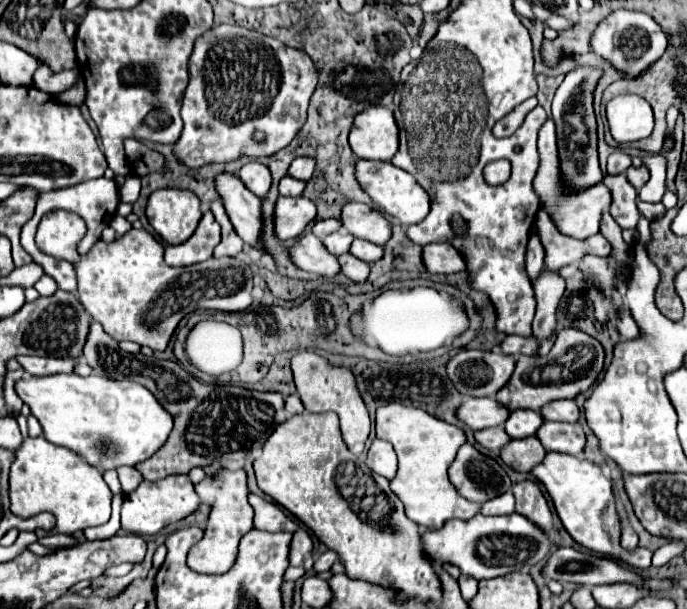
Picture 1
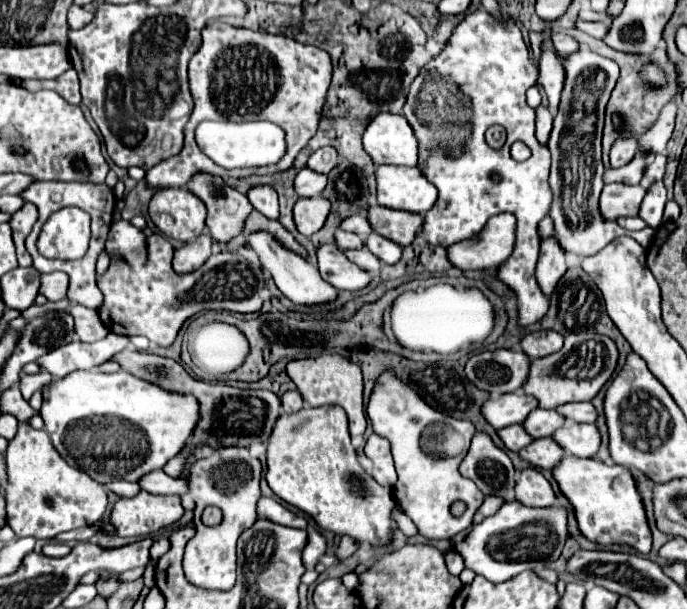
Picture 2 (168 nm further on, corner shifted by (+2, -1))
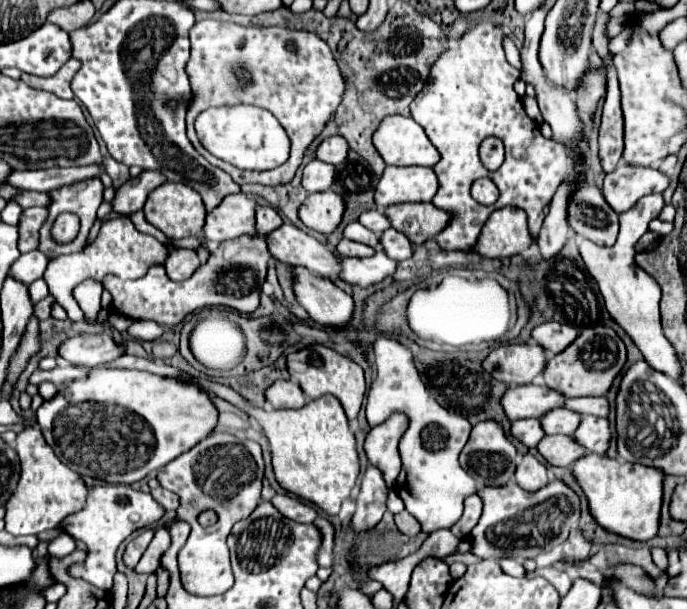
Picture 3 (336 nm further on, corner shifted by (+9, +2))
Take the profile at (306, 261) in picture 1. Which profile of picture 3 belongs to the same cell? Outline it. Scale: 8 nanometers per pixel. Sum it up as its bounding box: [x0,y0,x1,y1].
[340,249,398,287]

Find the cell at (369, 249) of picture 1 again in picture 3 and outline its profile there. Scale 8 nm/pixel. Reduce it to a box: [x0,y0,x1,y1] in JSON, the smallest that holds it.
[380,229,414,261]

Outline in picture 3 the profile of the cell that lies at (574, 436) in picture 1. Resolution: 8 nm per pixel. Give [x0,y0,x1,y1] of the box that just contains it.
[574,417,612,455]

